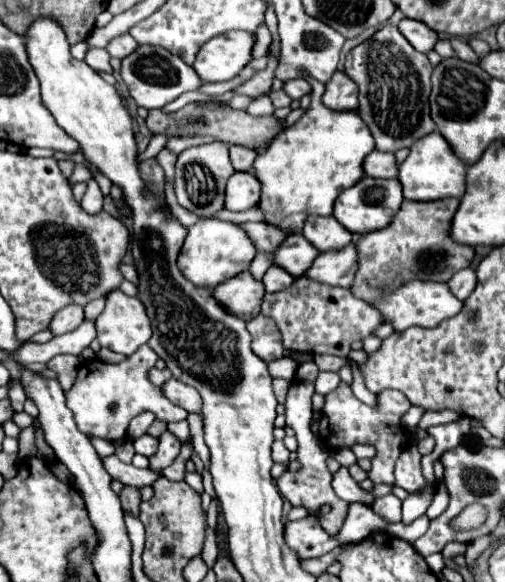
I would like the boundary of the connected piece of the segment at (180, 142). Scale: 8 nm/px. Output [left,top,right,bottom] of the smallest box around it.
[165,136,213,154]

